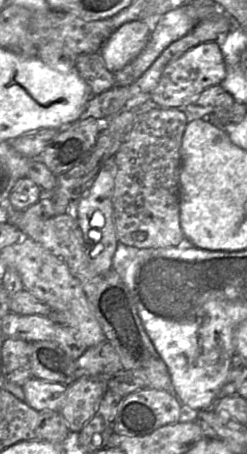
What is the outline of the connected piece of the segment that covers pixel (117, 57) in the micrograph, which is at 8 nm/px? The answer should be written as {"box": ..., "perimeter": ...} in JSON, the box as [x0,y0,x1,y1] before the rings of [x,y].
{"box":[99,20,150,73],"perimeter":[[[133,20],[120,26],[99,51],[106,68],[112,73],[122,70],[144,50],[150,36],[150,29],[142,20]]]}

